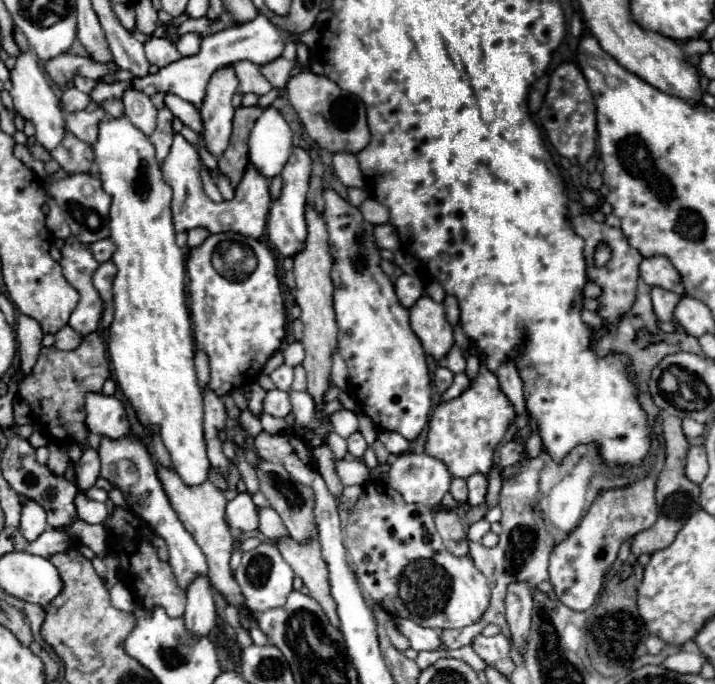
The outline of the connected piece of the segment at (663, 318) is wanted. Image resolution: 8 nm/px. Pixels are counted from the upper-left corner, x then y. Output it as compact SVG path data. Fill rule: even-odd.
M652 288L652 304L654 304L654 314L658 316L660 322L670 322L674 318L674 308L680 302L680 296L674 292L668 292L664 288Z

